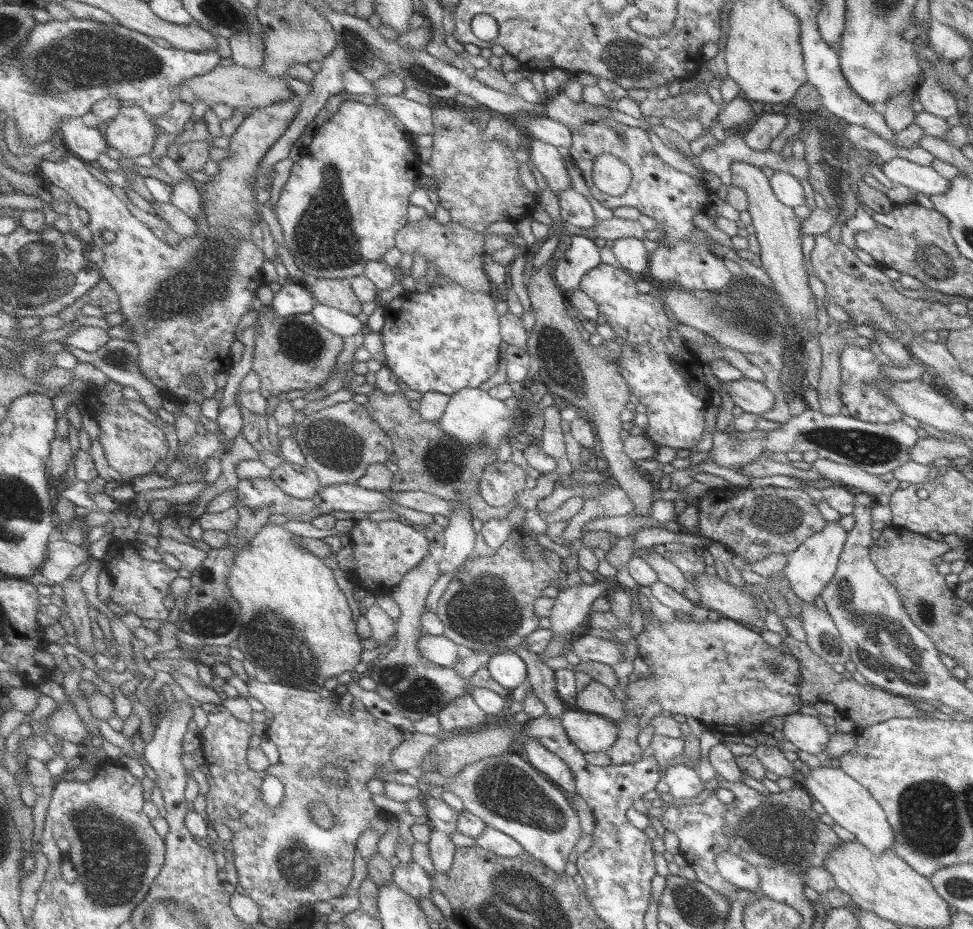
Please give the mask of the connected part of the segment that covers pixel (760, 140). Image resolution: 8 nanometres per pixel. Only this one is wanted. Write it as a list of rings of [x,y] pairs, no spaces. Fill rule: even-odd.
[[[763,113],[743,137],[745,144],[751,150],[766,152],[771,142],[784,130],[787,122],[786,115]]]

